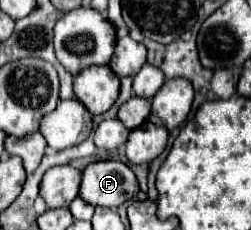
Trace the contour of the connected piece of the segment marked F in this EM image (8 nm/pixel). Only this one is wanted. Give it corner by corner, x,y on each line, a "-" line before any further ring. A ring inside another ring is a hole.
96,161
82,173
80,197
90,205
120,207
138,193
138,179
132,169
120,161

